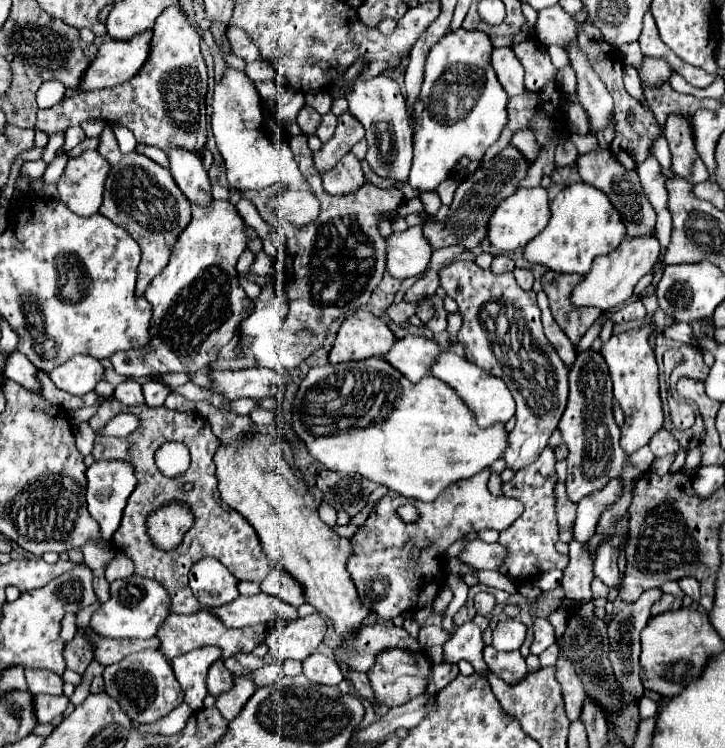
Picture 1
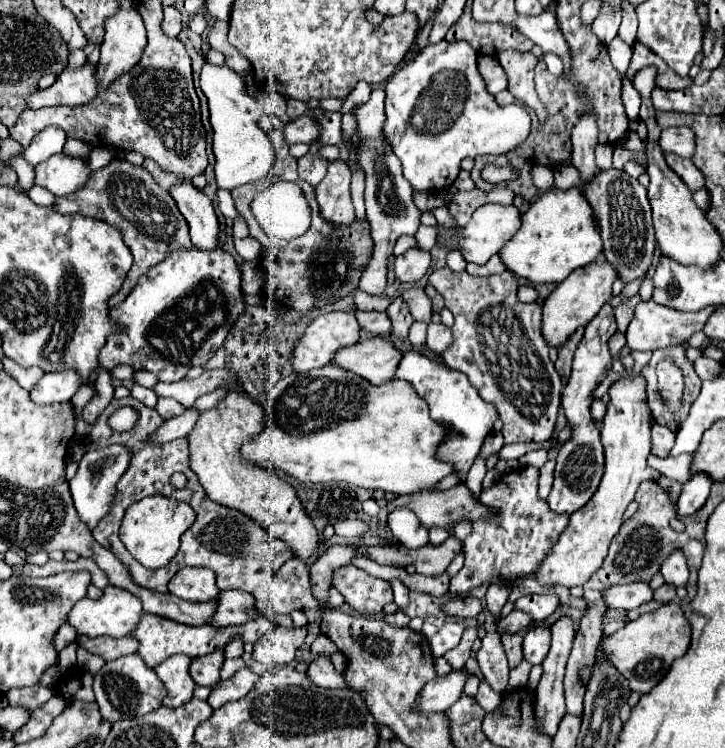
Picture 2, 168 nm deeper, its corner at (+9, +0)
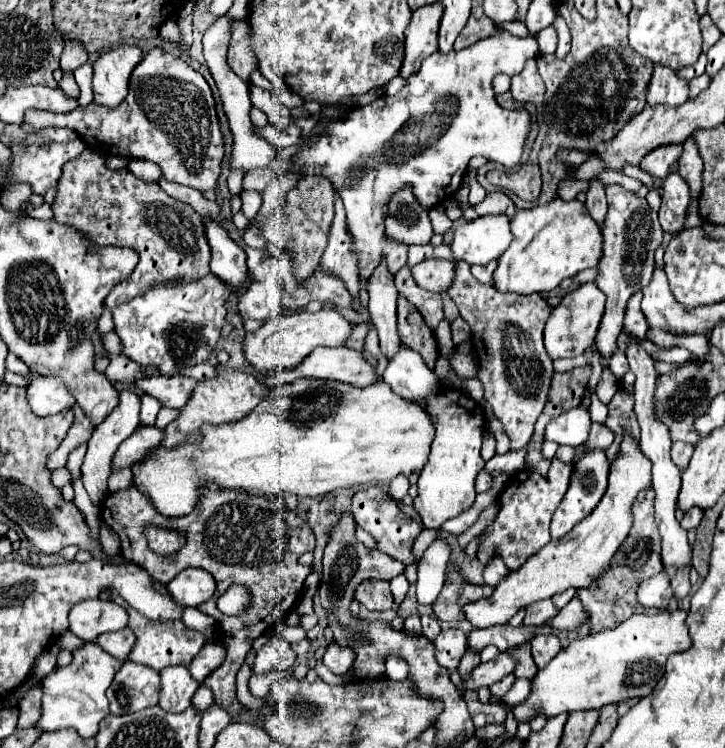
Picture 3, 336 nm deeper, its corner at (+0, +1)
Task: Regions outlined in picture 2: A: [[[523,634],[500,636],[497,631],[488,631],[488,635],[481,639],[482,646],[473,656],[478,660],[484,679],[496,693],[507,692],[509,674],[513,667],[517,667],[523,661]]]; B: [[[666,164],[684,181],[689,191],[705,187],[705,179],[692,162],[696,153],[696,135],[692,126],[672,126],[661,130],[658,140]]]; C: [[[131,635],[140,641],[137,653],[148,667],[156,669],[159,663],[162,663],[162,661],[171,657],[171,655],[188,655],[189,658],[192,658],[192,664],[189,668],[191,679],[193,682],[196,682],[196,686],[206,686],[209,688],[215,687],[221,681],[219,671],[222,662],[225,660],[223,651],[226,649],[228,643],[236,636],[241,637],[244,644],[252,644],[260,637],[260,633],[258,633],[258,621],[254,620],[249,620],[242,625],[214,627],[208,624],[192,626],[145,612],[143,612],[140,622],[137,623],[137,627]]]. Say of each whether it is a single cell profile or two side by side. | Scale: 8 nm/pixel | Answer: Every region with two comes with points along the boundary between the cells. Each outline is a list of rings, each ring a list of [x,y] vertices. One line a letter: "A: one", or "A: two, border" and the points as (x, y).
A: two, border (501, 636), (501, 645), (510, 668)
B: two, border (664, 154), (671, 152), (690, 159)
C: two, border (222, 651), (217, 649), (209, 654), (192, 658)

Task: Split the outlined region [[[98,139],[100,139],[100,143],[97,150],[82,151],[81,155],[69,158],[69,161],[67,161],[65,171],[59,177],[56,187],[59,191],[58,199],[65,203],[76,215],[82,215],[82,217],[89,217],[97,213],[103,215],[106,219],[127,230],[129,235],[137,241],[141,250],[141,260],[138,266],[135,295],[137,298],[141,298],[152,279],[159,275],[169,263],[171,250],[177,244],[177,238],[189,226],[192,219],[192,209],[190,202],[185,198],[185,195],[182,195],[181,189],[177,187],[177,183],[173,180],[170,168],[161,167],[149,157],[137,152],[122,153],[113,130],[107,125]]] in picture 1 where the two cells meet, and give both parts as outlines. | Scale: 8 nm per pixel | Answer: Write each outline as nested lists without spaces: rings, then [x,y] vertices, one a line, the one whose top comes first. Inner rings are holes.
[[[107,125],[98,139],[100,143],[97,151],[107,159],[110,166],[98,213],[123,227],[137,241],[141,250],[141,260],[135,295],[141,298],[152,279],[169,263],[171,250],[177,244],[177,238],[192,219],[192,209],[190,202],[182,195],[181,189],[173,180],[170,168],[161,167],[149,157],[137,152],[122,153],[113,130]]]
[[[97,150],[82,151],[78,157],[69,158],[63,175],[57,183],[58,199],[67,205],[76,215],[89,217],[99,212],[104,193],[105,180],[110,171],[109,163]]]

